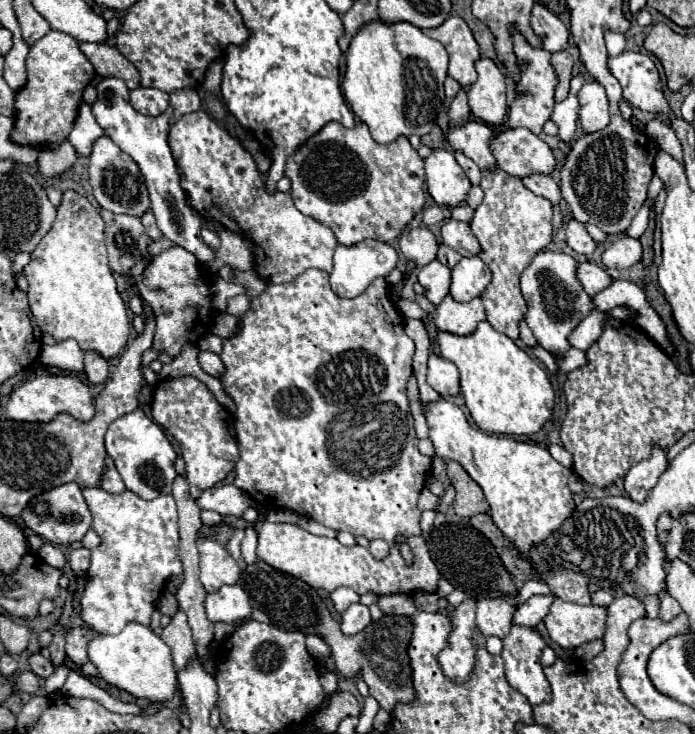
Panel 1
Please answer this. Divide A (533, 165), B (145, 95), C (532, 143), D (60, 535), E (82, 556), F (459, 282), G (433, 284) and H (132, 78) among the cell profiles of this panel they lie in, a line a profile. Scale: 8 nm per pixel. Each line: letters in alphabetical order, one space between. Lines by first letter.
A C
B
D
E
F
G
H

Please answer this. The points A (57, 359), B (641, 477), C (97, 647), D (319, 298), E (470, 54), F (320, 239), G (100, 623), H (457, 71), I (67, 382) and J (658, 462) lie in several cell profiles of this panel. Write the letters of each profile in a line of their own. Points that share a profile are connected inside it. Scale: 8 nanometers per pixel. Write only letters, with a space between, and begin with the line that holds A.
A
B J
C
D
E H
F
G
I

